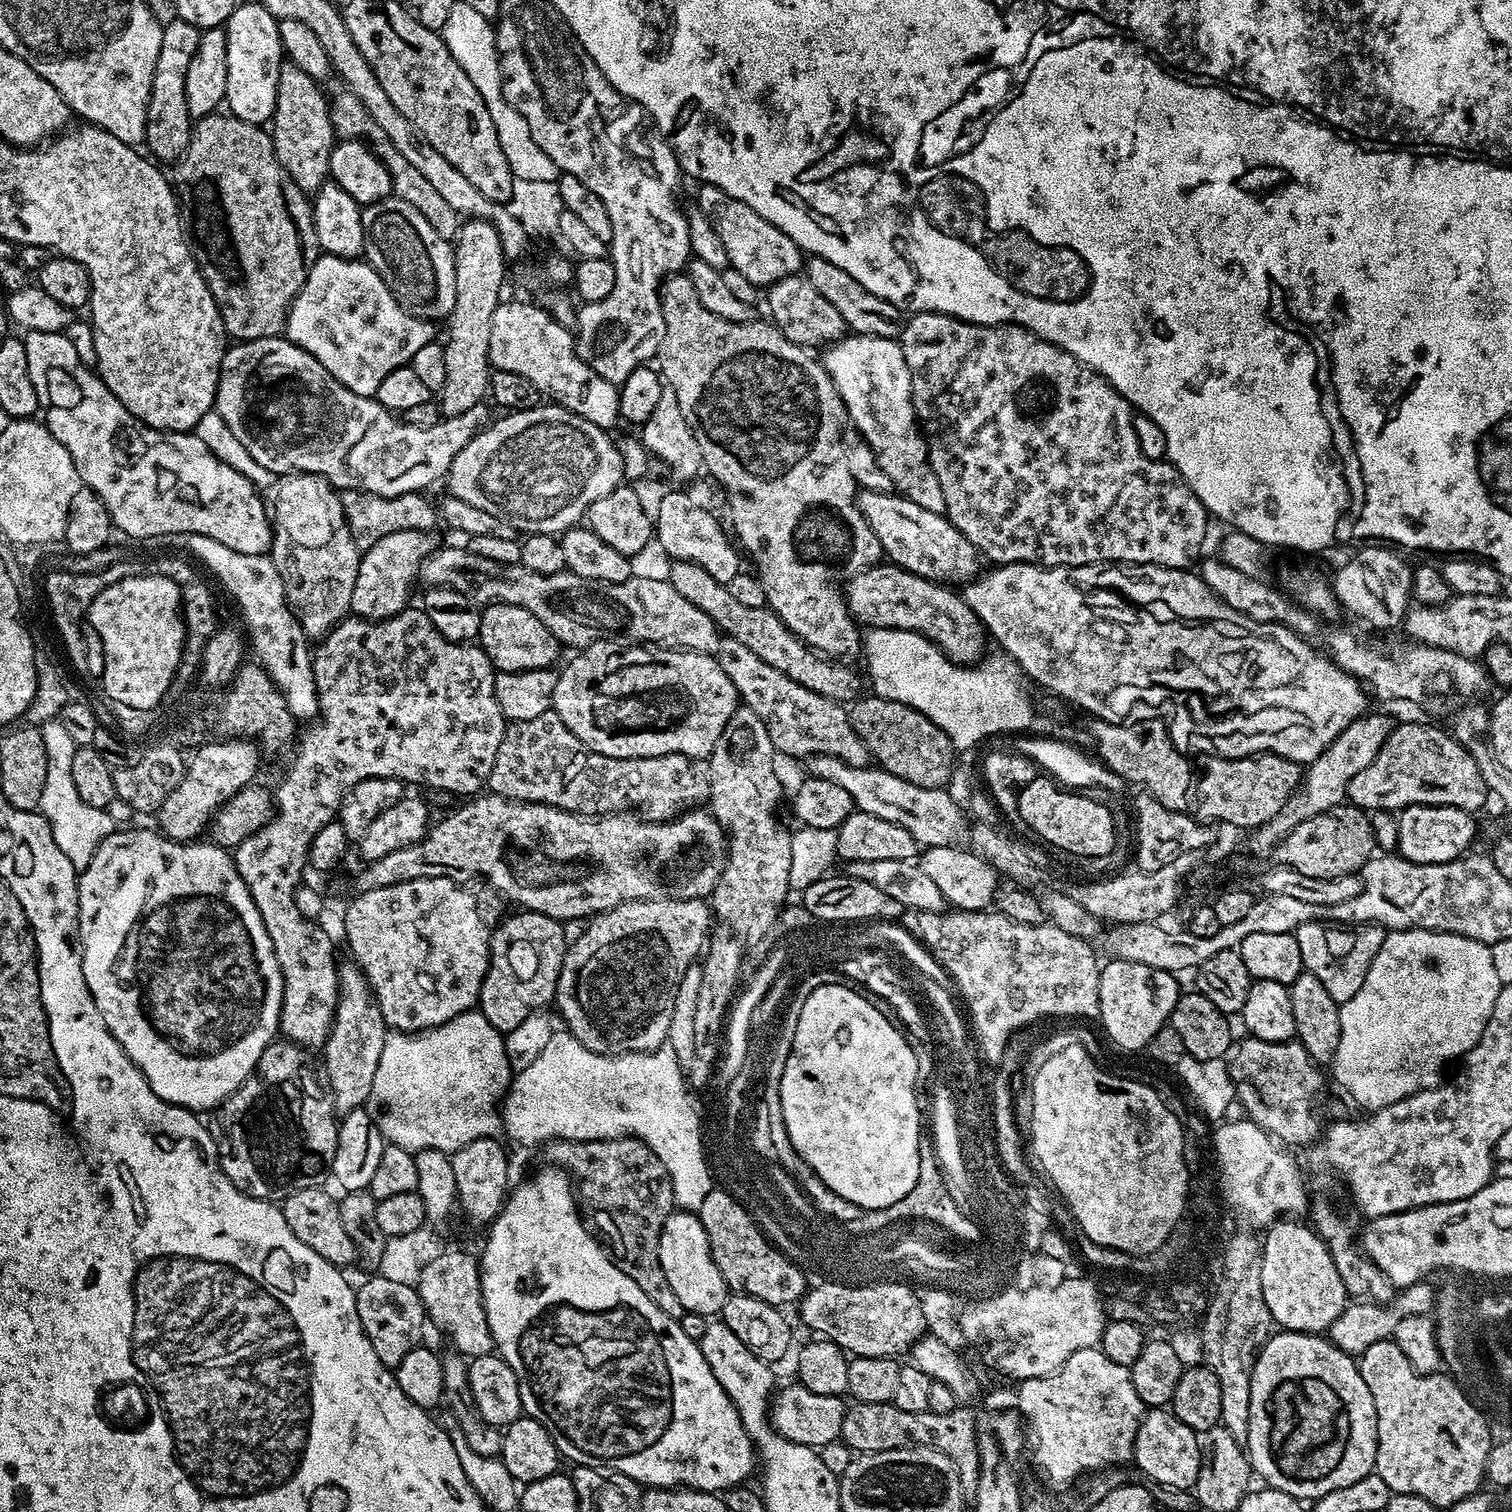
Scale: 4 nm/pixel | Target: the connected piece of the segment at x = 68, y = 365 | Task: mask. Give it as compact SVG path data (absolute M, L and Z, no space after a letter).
M30 332L23 337L26 346L26 366L30 366L30 382L38 394L42 422L54 438L74 458L81 485L102 498L113 525L136 540L147 536L177 536L202 534L238 550L238 554L265 555L272 547L272 523L264 513L264 497L255 484L238 474L234 466L226 466L192 432L164 432L144 424L106 387L99 375L78 358L74 342L64 332Z

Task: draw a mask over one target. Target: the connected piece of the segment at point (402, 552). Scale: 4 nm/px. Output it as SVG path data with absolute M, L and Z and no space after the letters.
M419 528L398 530L394 534L386 534L386 538L378 538L374 546L363 549L358 566L358 578L354 578L354 594L350 594L351 615L361 616L364 620L385 620L409 607L408 595L412 592L412 583L417 583L425 558L438 547L438 541L431 536L432 534L431 531Z

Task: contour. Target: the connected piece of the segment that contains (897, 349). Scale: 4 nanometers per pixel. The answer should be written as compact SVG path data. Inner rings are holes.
M845 334L835 344L827 345L823 352L824 369L842 398L844 411L851 427L876 451L878 466L886 470L886 478L890 478L893 489L910 502L918 502L922 510L946 513L946 498L942 498L942 486L938 486L938 478L928 461L928 444L924 441L924 434L912 405L910 370L906 366L904 349L896 340Z

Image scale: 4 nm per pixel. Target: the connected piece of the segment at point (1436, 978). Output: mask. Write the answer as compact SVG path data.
M1421 928L1389 931L1381 939L1378 954L1372 957L1370 970L1364 972L1358 994L1340 1005L1342 1038L1338 1038L1338 1054L1334 1054L1330 1065L1333 1078L1348 1091L1354 1103L1368 1108L1364 1110L1385 1108L1410 1094L1435 1088L1445 1075L1444 1067L1459 1061L1482 1038L1501 987L1489 945L1474 938Z

